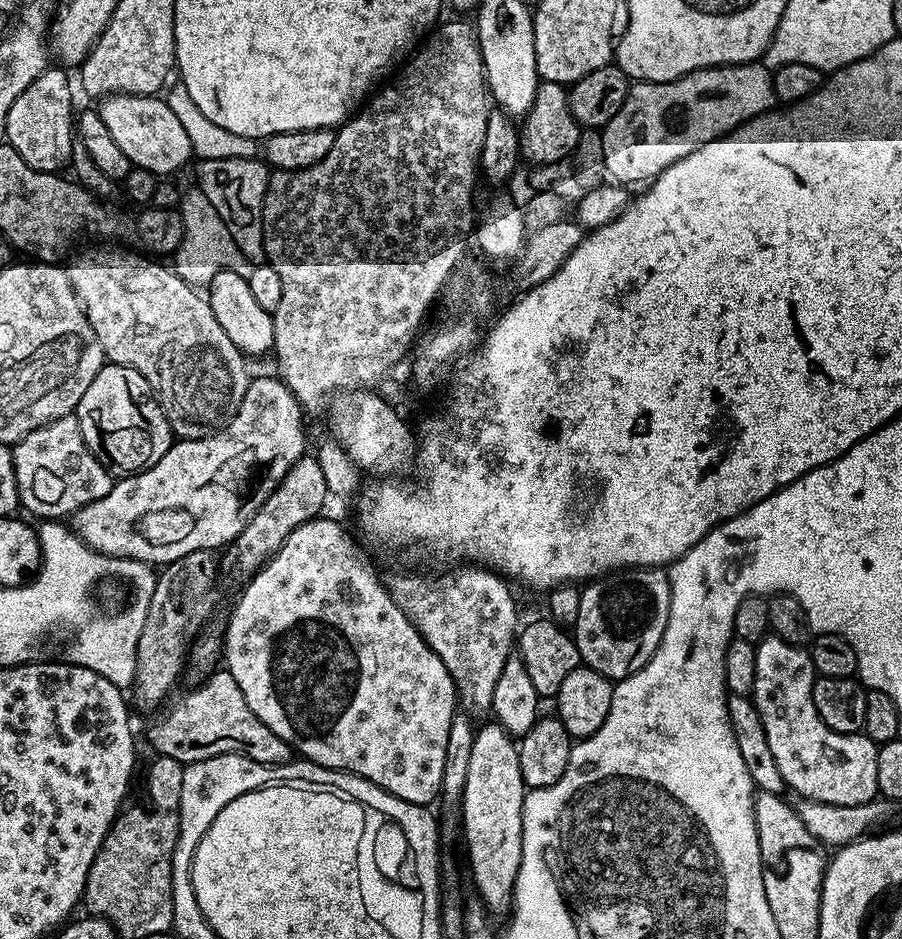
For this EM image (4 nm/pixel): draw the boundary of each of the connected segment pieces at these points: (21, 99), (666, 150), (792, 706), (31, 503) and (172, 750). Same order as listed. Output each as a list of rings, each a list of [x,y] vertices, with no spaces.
[[[60,72],[57,76],[40,76],[10,106],[6,114],[6,130],[3,139],[35,172],[55,172],[69,167],[74,141],[74,111],[72,112],[72,84],[68,76]]]
[[[753,62],[751,64],[722,64],[718,68],[699,68],[690,74],[680,76],[676,80],[671,80],[665,84],[649,84],[647,82],[633,83],[628,89],[628,97],[622,106],[622,110],[618,110],[618,114],[614,114],[612,121],[609,122],[609,124],[605,124],[602,129],[604,138],[604,171],[613,181],[625,186],[633,186],[632,184],[638,183],[639,180],[651,182],[656,179],[658,174],[662,174],[662,170],[674,166],[674,162],[686,158],[686,154],[694,154],[694,150],[698,150],[706,142],[716,140],[722,135],[735,132],[740,125],[748,120],[752,120],[755,116],[762,115],[763,112],[773,111],[776,103],[777,99],[774,94],[774,86],[772,85],[772,72],[762,62]]]
[[[769,634],[756,645],[756,661],[758,670],[754,674],[750,699],[756,704],[758,714],[762,718],[762,726],[766,726],[766,738],[770,741],[774,762],[778,762],[778,770],[782,770],[785,785],[789,789],[793,788],[797,797],[834,806],[858,806],[877,799],[880,791],[876,753],[878,745],[860,732],[842,734],[830,730],[830,726],[826,726],[826,722],[818,718],[812,693],[817,675],[811,655],[801,645],[791,644],[774,634]]]
[[[75,415],[63,416],[44,424],[38,430],[26,434],[12,448],[14,458],[14,472],[18,478],[18,490],[20,491],[20,503],[23,511],[33,512],[40,518],[68,518],[73,512],[94,502],[104,495],[110,494],[114,483],[114,476],[109,469],[100,463],[100,459],[87,448],[83,440],[82,426]]]
[[[213,671],[205,680],[205,684],[190,689],[165,716],[155,717],[156,725],[149,730],[148,740],[159,755],[174,758],[185,766],[218,754],[242,754],[263,764],[287,764],[293,759],[294,749],[246,706],[238,682],[228,671]]]

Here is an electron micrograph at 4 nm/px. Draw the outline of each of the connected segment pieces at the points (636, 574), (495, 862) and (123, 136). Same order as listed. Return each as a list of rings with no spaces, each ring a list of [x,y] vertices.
[[[663,567],[626,568],[585,583],[580,588],[580,606],[574,625],[574,639],[581,661],[613,682],[625,680],[630,674],[637,672],[654,654],[658,642],[662,642],[666,618],[670,618],[671,589],[672,584]]]
[[[489,722],[479,725],[476,728],[474,747],[470,753],[470,770],[466,773],[462,801],[462,840],[464,836],[465,842],[468,843],[468,860],[472,863],[472,878],[476,882],[474,892],[496,918],[499,918],[503,912],[505,915],[512,907],[518,866],[522,862],[522,806],[526,789],[518,762],[519,753],[517,741],[501,724]]]
[[[121,92],[114,96],[103,97],[98,111],[102,122],[106,122],[114,142],[122,149],[122,154],[138,168],[150,170],[158,178],[168,178],[192,156],[190,130],[178,122],[174,110],[170,110],[167,99],[159,95],[142,96]]]

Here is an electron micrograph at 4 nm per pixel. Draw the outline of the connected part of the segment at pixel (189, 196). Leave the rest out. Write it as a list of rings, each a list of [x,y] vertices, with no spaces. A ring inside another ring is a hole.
[[[193,188],[183,193],[179,207],[180,217],[183,219],[183,240],[174,253],[174,270],[188,284],[200,288],[207,286],[215,274],[224,269],[234,270],[236,274],[248,278],[252,273],[253,263],[246,259],[237,248],[237,244],[230,237],[226,224],[222,222],[221,215],[211,205],[206,194],[199,188]]]

